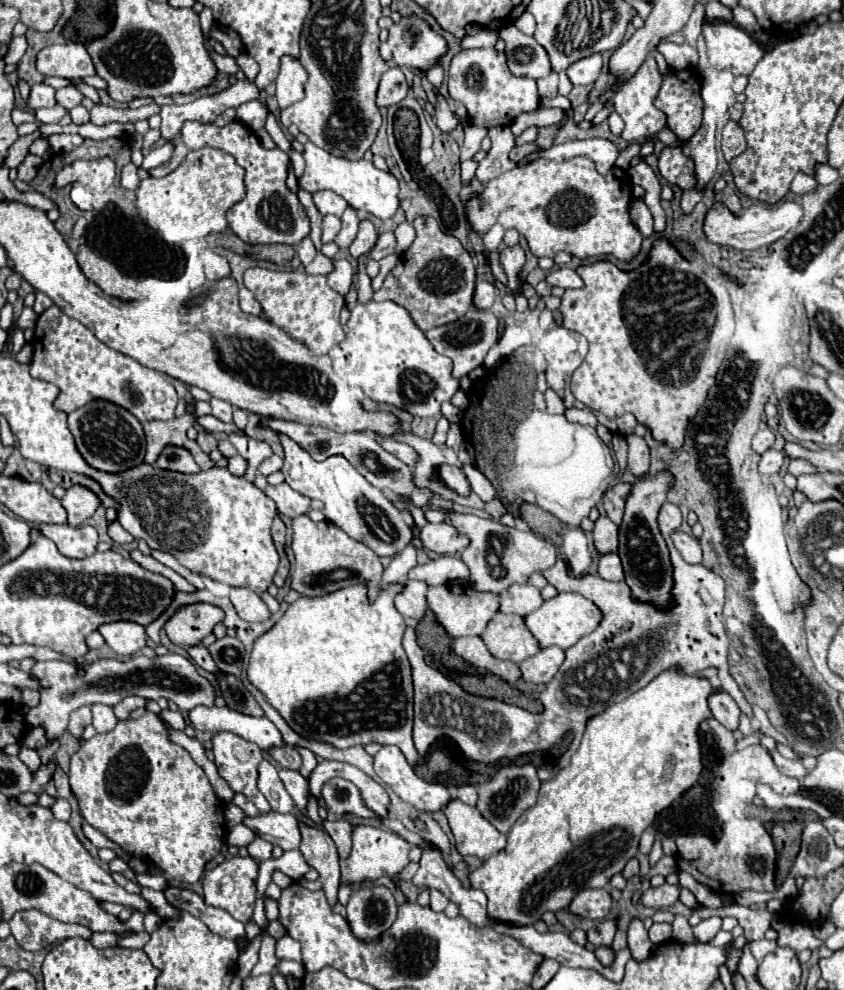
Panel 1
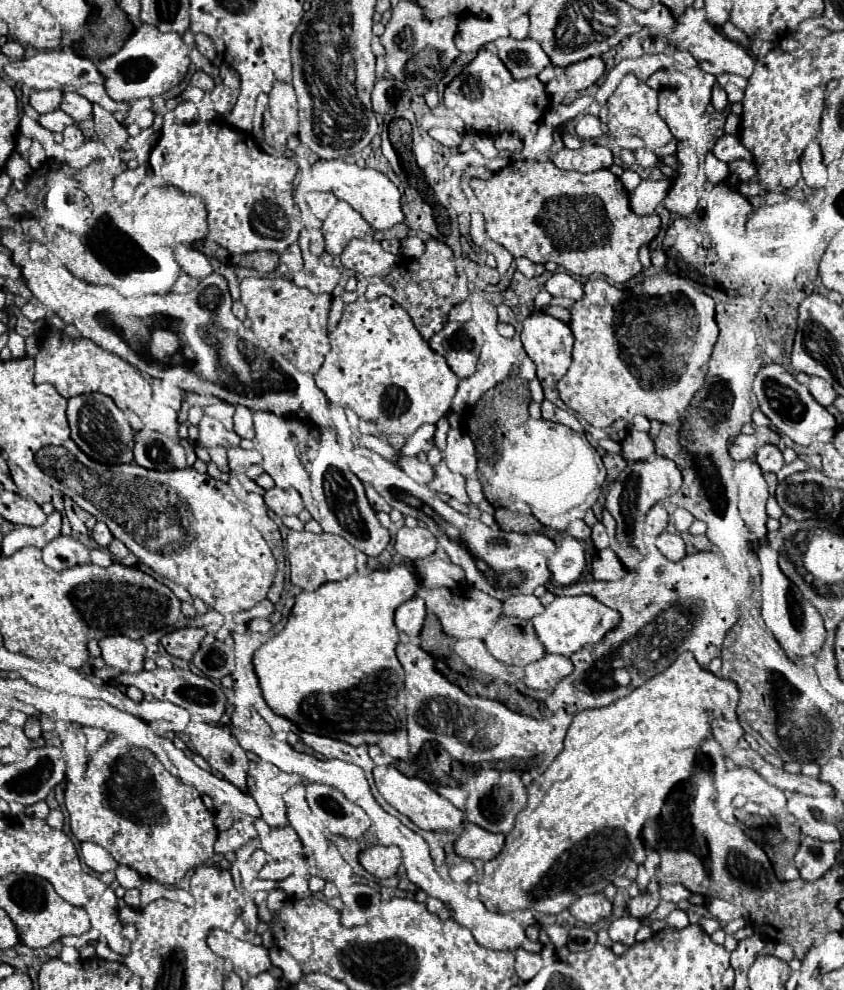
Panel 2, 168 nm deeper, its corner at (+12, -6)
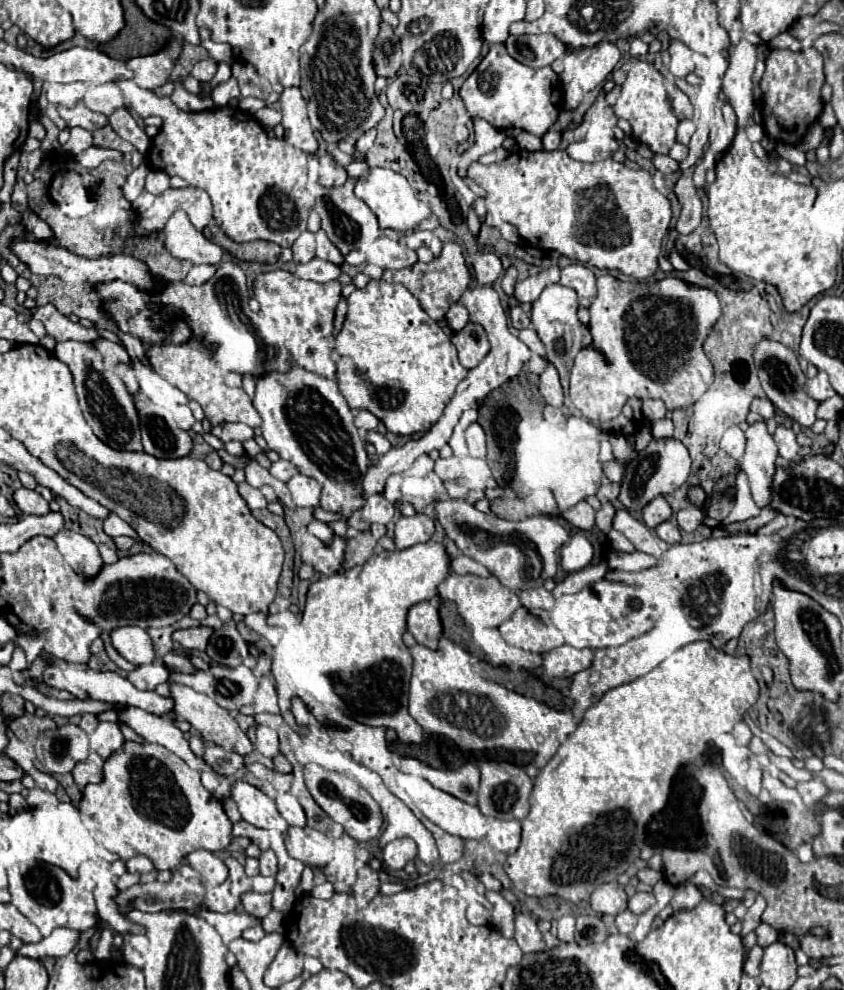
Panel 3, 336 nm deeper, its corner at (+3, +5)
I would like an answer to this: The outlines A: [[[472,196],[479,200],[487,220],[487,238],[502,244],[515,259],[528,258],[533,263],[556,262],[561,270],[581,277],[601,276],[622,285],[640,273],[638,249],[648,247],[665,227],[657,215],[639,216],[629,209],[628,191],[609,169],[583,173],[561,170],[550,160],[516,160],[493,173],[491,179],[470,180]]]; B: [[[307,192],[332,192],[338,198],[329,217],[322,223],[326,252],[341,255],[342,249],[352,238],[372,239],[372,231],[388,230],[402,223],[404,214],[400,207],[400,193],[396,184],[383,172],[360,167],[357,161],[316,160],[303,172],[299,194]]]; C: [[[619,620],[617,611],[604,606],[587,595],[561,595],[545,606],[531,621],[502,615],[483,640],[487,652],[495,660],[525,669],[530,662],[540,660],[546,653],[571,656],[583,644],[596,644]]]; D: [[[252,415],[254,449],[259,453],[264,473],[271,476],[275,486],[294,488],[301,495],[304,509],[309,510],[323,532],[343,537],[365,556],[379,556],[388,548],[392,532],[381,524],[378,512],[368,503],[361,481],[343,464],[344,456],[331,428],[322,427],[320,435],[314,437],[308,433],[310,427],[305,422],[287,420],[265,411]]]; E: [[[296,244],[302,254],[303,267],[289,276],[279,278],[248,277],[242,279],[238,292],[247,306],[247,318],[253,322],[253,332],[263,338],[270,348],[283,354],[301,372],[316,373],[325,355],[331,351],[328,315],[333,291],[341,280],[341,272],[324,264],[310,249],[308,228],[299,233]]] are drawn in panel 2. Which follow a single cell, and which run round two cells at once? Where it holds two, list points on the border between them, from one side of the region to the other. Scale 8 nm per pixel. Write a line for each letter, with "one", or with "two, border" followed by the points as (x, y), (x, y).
A: one
B: two, border (338, 201), (346, 201), (372, 230)
C: two, border (530, 621), (536, 640), (546, 652)
D: one
E: two, border (290, 274), (291, 278), (299, 286), (314, 293), (323, 292), (330, 295)

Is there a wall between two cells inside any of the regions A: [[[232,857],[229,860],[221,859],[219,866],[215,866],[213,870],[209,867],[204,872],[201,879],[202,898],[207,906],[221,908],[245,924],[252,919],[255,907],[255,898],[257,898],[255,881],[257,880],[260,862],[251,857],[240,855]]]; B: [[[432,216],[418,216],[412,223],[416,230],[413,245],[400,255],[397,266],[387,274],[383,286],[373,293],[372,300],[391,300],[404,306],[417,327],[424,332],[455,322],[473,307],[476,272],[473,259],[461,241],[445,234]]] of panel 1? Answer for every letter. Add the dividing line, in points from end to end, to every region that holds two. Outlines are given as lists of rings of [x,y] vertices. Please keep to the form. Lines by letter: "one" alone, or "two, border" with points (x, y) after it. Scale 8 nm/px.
A: one
B: one

